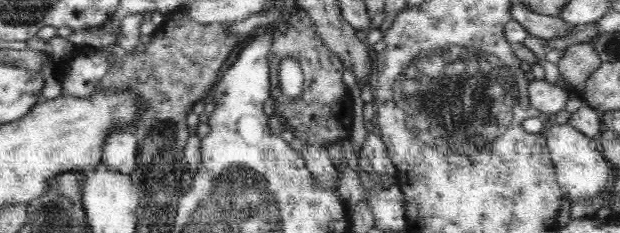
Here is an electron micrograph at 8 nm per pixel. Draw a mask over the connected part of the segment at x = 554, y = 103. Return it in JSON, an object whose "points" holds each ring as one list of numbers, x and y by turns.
{"points":[[533,80,529,84,530,106,547,115,556,114,565,110,569,99,569,89,561,83,552,86,545,80]]}

